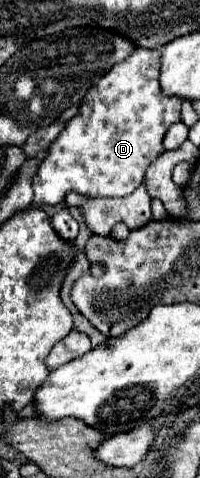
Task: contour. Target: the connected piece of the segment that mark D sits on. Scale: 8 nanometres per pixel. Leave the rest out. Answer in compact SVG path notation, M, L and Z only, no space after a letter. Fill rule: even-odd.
M135 49L91 87L79 115L51 143L49 155L33 177L35 203L59 205L67 191L91 197L127 197L143 183L147 167L165 151L165 131L181 121L181 99L163 97L159 91L159 67L159 49Z

